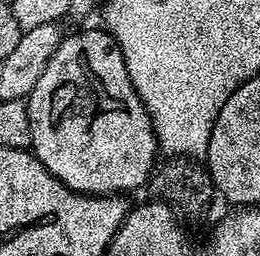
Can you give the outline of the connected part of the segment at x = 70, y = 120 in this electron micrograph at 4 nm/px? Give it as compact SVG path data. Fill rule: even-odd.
M98 28L74 32L71 36L69 33L56 54L52 54L48 66L44 66L40 82L36 82L28 97L32 122L30 148L35 158L72 191L86 196L113 196L127 194L141 184L143 187L156 167L160 149L148 110L132 86L132 78L128 78L120 46L109 32Z

